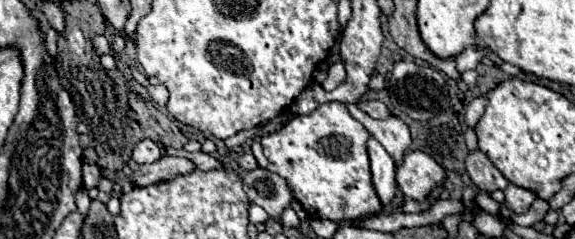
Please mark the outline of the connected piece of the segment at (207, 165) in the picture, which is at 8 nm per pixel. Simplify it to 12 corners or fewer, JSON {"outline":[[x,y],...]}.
{"outline":[[165,148],[167,156],[187,158],[199,170],[221,168],[221,162],[205,152]]}

